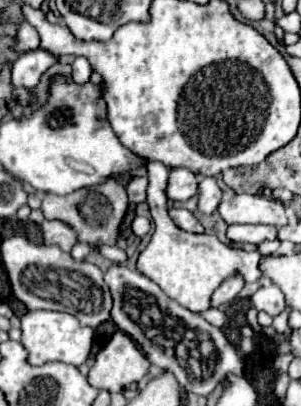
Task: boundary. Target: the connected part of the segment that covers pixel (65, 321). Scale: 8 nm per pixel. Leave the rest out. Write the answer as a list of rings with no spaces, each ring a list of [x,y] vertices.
[[[33,310],[21,316],[21,344],[27,350],[27,358],[31,366],[43,366],[47,362],[67,362],[73,366],[81,366],[93,346],[93,330],[83,328],[75,316],[63,312],[49,312],[49,310]]]

